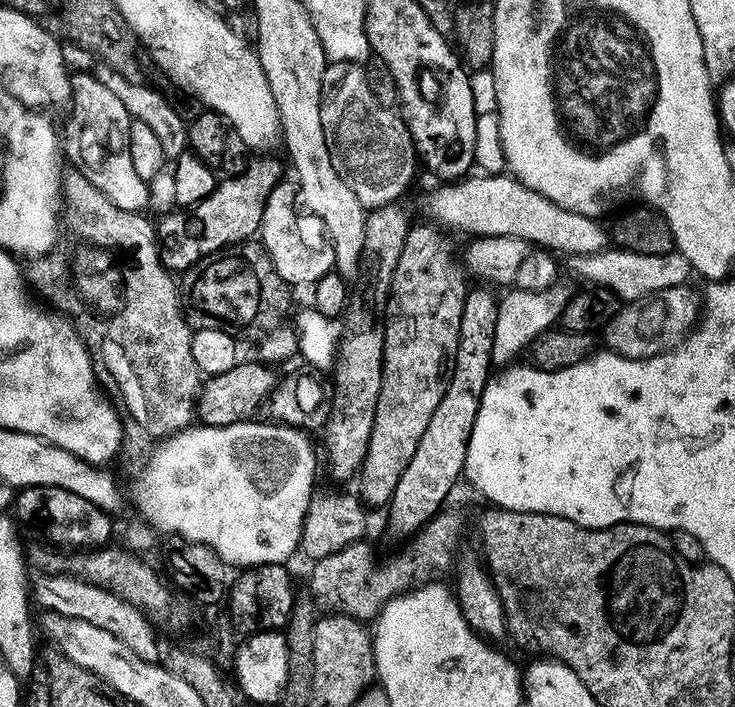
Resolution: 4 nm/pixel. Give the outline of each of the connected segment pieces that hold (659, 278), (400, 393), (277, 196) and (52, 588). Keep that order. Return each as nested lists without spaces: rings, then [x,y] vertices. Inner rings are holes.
[[[612,246],[589,256],[577,256],[571,262],[573,270],[582,279],[592,283],[589,285],[609,288],[624,302],[649,296],[658,290],[666,290],[670,286],[678,286],[685,283],[689,279],[687,276],[690,276],[687,258],[675,250],[655,256],[621,252],[619,248]]]
[[[413,223],[408,229],[382,313],[384,373],[364,458],[368,468],[361,465],[358,469],[358,492],[367,492],[363,503],[368,506],[384,506],[392,499],[402,470],[418,450],[422,433],[438,402],[442,402],[458,350],[464,299],[470,289],[465,269],[457,253],[452,253],[445,233],[435,223],[423,223]]]
[[[295,183],[276,184],[274,190],[266,198],[258,240],[264,245],[264,251],[271,258],[274,270],[278,270],[280,277],[289,286],[314,285],[318,282],[318,278],[333,271],[336,255],[331,246],[326,247],[326,233],[322,218],[298,207],[298,188]]]
[[[50,574],[39,578],[37,583],[33,583],[32,594],[34,598],[36,596],[41,609],[98,626],[101,633],[108,633],[117,640],[116,646],[124,655],[132,653],[146,662],[155,663],[161,659],[162,650],[158,648],[151,621],[116,593],[66,574]]]

